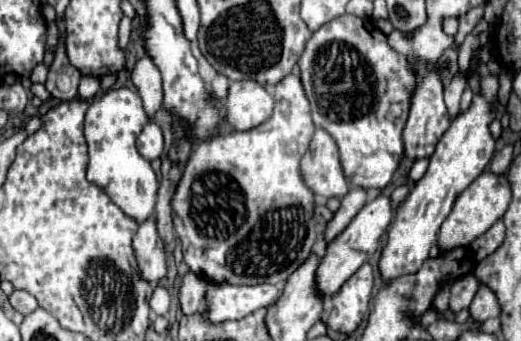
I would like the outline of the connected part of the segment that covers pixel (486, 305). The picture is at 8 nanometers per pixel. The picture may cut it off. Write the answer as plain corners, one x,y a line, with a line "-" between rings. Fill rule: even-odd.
479,285
479,291
477,291
473,303
469,305
469,311
471,311
471,317
473,317
477,323
483,323
483,321
487,321
489,317
499,317
501,307
499,307
499,303
497,303
495,293
493,293
489,287

